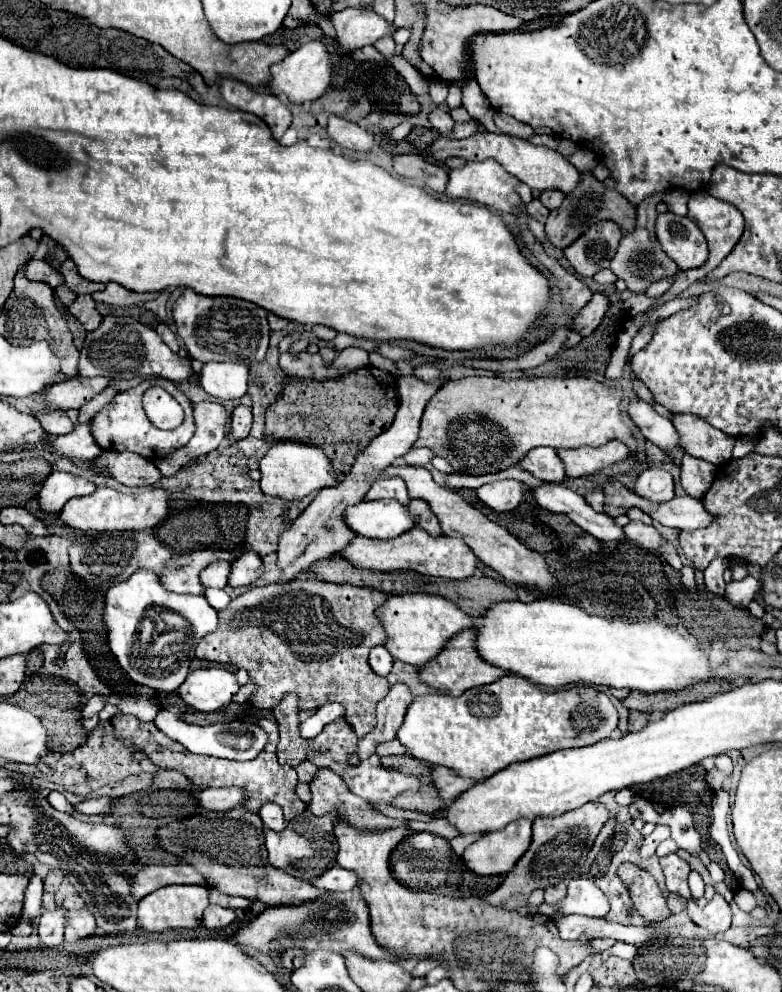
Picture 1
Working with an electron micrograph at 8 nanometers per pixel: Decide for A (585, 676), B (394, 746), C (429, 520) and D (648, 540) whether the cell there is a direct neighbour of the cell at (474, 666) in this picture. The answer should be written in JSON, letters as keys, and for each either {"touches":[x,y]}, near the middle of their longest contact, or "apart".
{"A":{"touches":[482,658]},"B":"apart","C":"apart","D":"apart"}

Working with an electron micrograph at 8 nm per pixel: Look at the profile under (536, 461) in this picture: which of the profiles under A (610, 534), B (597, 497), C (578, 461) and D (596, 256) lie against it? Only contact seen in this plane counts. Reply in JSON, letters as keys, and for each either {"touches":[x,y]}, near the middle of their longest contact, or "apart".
{"A":{"touches":[553,482]},"B":"apart","C":{"touches":[563,463]},"D":"apart"}

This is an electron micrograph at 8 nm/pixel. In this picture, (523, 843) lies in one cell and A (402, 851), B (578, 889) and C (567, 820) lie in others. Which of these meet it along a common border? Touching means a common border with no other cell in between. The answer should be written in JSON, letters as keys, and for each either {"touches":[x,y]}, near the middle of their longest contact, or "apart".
{"A":{"touches":[475,873]},"B":"apart","C":{"touches":[526,850]}}

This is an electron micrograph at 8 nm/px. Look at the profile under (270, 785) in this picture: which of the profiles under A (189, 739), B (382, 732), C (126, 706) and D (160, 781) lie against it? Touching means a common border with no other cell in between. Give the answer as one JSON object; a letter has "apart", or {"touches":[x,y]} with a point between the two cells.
{"A":{"touches":[199,753]},"B":"apart","C":{"touches":[135,717]},"D":{"touches":[181,774]}}

